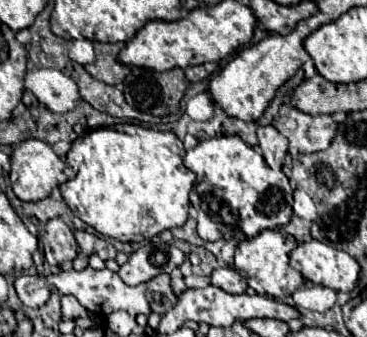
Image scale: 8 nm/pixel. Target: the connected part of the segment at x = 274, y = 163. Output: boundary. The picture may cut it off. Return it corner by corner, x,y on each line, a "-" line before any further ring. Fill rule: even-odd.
273,125
257,127
257,141
263,151
263,157
271,169
281,169
287,155
287,137
281,135

